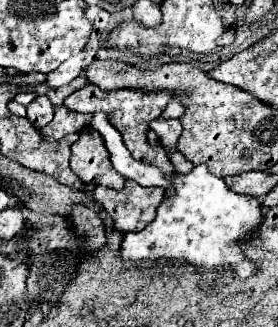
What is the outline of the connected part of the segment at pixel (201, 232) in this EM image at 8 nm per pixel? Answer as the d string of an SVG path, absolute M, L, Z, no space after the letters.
M96 113L92 119L92 127L100 131L104 137L106 149L110 151L110 161L114 169L124 175L126 179L134 179L144 187L162 187L164 201L158 207L158 213L150 225L136 233L124 233L122 243L122 257L124 259L168 259L168 261L188 261L206 271L200 277L200 287L214 287L216 273L214 269L228 265L232 273L240 279L250 277L256 267L250 263L242 251L240 243L260 225L262 219L262 205L260 199L250 195L240 195L228 189L228 185L214 177L206 165L196 165L190 173L172 173L166 175L162 169L154 165L146 165L136 161L124 145L122 135L114 129L106 113Z

